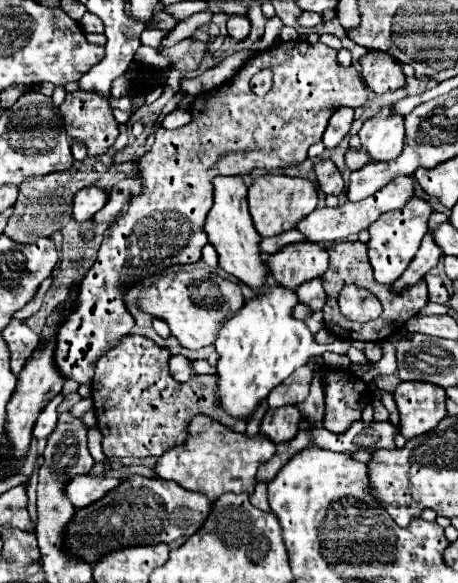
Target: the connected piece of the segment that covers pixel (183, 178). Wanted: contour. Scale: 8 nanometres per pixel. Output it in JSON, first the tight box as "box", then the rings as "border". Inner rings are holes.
{"box":[56,40,368,384],"border":[[[290,40],[290,42],[276,42],[272,48],[264,50],[262,54],[250,58],[230,80],[226,80],[224,84],[216,86],[214,90],[210,92],[204,92],[200,96],[194,98],[194,102],[190,104],[190,112],[192,112],[192,122],[182,126],[182,128],[176,128],[176,130],[166,130],[162,128],[160,124],[154,126],[154,144],[152,148],[140,158],[140,174],[144,176],[144,192],[136,198],[132,198],[132,204],[128,208],[128,212],[122,216],[122,220],[116,220],[116,224],[110,224],[110,228],[106,230],[104,234],[104,240],[102,240],[102,246],[100,246],[100,252],[98,252],[98,260],[94,262],[94,266],[88,270],[86,278],[80,282],[80,304],[76,304],[76,316],[72,316],[72,320],[68,320],[68,324],[64,324],[64,328],[60,328],[60,340],[56,342],[56,364],[60,364],[60,372],[64,372],[66,378],[72,378],[80,384],[86,384],[86,382],[92,382],[92,376],[94,376],[94,368],[96,368],[96,360],[100,356],[104,356],[104,352],[112,350],[122,336],[130,334],[130,330],[134,328],[134,318],[132,314],[128,312],[126,304],[124,304],[124,294],[128,292],[128,286],[138,282],[138,280],[144,280],[148,276],[154,276],[156,272],[162,272],[164,268],[172,266],[172,264],[192,264],[192,262],[198,262],[200,260],[200,252],[202,248],[208,244],[208,238],[206,238],[206,232],[204,232],[204,222],[206,222],[206,214],[210,212],[212,208],[212,176],[216,174],[236,174],[236,176],[242,176],[242,174],[248,174],[256,168],[262,168],[262,170],[270,170],[270,168],[284,168],[284,166],[294,166],[294,164],[300,164],[306,160],[306,152],[308,148],[314,144],[314,142],[320,142],[322,140],[322,134],[324,134],[324,128],[330,120],[330,116],[342,108],[342,106],[350,106],[350,108],[358,108],[362,106],[364,102],[368,100],[368,90],[364,88],[362,76],[360,72],[354,68],[354,66],[342,66],[336,58],[336,50],[320,42],[316,44],[310,44],[310,42],[304,42],[304,40]],[[260,70],[272,70],[274,74],[274,84],[270,88],[270,92],[266,96],[256,96],[250,88],[250,80],[254,74],[258,74]]]}

